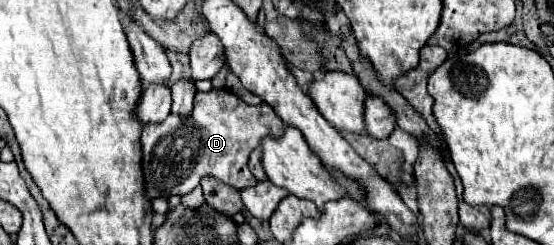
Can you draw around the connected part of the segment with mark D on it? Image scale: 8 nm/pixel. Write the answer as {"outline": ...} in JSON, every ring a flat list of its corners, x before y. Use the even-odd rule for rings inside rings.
{"outline":[[227,88,197,92,189,118,169,114,165,122,145,124,143,128,141,144,147,196,153,200,159,196,187,194,203,176,215,176,237,190,255,186,257,180,247,168,249,154,265,136,281,138,283,130,285,124,265,102,249,106]]}

